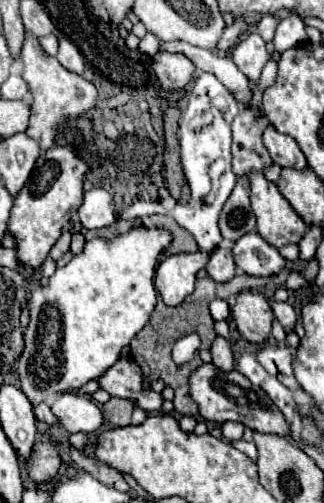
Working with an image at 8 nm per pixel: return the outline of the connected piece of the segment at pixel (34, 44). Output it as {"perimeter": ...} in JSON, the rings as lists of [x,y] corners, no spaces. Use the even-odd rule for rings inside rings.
{"perimeter":[[[26,31],[20,57],[24,61],[22,77],[32,91],[32,117],[30,117],[30,127],[28,127],[26,135],[30,135],[40,145],[42,151],[48,151],[54,145],[56,127],[60,123],[64,123],[66,119],[74,119],[74,117],[82,115],[84,111],[92,109],[96,105],[98,91],[96,91],[94,83],[86,81],[82,75],[76,75],[76,73],[64,69],[56,57],[48,55],[30,31]]]}

